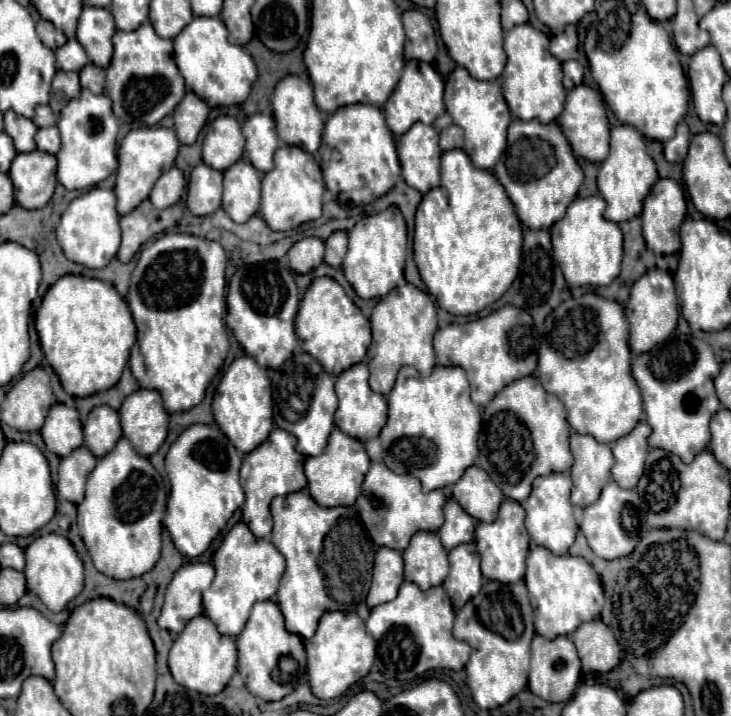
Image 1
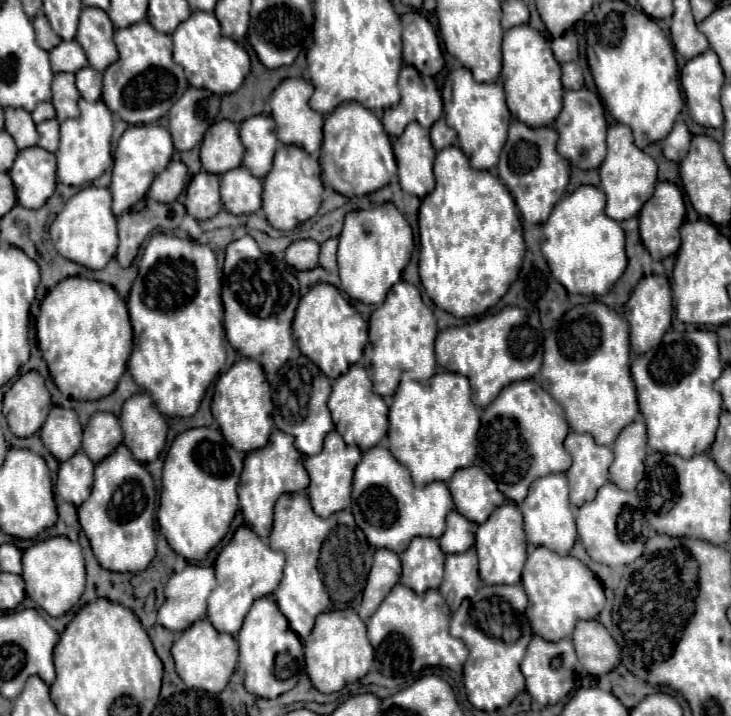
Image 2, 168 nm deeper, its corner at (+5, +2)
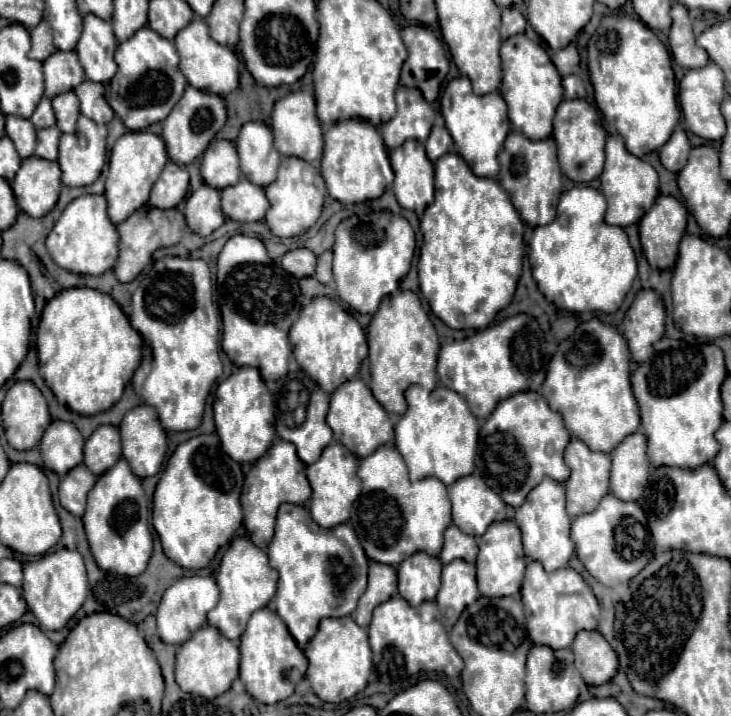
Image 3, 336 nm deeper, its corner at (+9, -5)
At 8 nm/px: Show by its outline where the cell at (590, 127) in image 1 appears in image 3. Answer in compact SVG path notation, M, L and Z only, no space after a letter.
M584 99L562 101L560 107L556 109L552 139L558 145L560 169L568 179L572 179L576 183L588 183L600 175L600 171L604 167L606 131L602 127L600 113L592 105L588 105Z

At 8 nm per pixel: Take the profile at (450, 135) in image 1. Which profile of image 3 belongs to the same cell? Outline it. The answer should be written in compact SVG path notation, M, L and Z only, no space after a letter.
M438 119L438 121L436 121L436 125L432 127L430 137L426 139L424 147L426 147L426 155L428 155L428 159L432 159L432 163L434 163L436 159L440 159L442 155L446 155L446 153L454 151L452 137L448 135L448 129L444 127L442 119Z

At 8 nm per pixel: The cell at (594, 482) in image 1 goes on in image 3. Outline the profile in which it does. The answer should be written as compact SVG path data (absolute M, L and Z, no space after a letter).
M572 439L566 447L564 459L572 471L572 475L566 481L566 511L570 517L584 515L588 511L594 511L600 503L600 499L610 491L610 455L608 453L598 453L590 451L586 443L580 439Z

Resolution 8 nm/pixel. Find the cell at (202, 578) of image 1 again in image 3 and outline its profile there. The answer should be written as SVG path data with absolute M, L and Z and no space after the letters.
M190 575L182 577L174 585L170 585L160 601L158 613L156 613L156 625L158 625L158 637L164 639L164 643L180 645L188 641L204 623L210 609L214 609L218 603L218 587L214 577L200 577Z

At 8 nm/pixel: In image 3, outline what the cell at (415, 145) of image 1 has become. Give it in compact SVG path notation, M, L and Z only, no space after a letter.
M408 141L390 151L390 165L394 171L394 195L404 209L422 217L424 209L434 201L434 165L426 157L424 145Z

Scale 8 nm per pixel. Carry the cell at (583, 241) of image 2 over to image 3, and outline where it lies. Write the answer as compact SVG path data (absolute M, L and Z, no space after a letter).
M572 187L560 195L556 219L550 225L534 227L534 233L528 241L528 261L532 265L532 277L538 285L538 291L546 297L548 303L554 303L566 311L602 311L614 313L622 305L632 281L638 273L636 255L628 241L628 235L622 227L612 227L604 223L604 195L594 187Z

